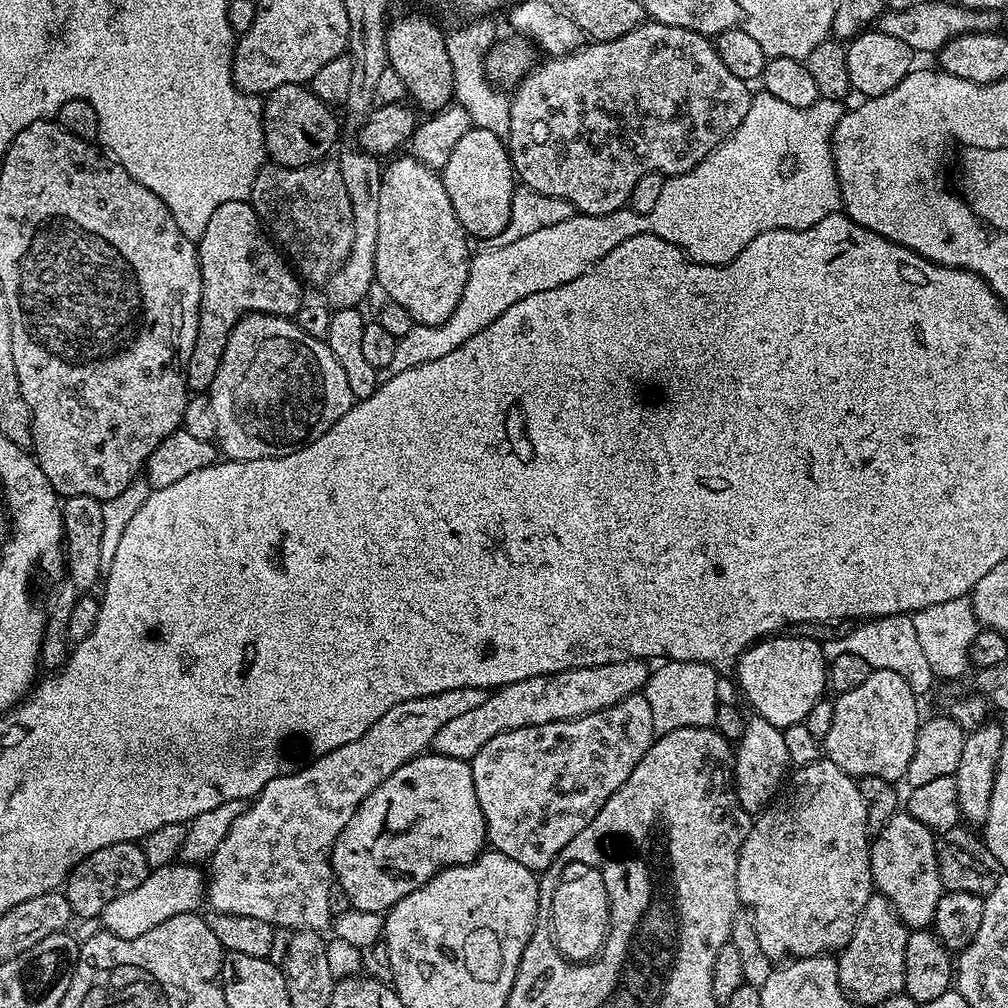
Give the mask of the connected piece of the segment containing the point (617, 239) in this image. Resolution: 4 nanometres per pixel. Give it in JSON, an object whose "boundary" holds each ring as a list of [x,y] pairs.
{"boundary":[[[763,90],[757,91],[750,102],[750,110],[746,110],[746,118],[742,118],[742,126],[738,126],[738,130],[734,130],[734,134],[730,134],[730,138],[726,138],[719,146],[710,153],[702,162],[698,162],[698,166],[694,166],[694,170],[683,172],[677,176],[669,176],[665,179],[662,186],[662,194],[658,197],[658,203],[654,205],[654,210],[650,210],[646,214],[638,214],[632,211],[631,207],[625,206],[619,208],[616,212],[610,214],[598,214],[597,216],[585,216],[583,214],[575,214],[570,218],[566,218],[564,222],[555,223],[554,226],[543,227],[534,234],[529,234],[526,238],[520,238],[510,245],[498,246],[497,248],[485,247],[485,252],[480,252],[471,257],[468,266],[468,281],[466,282],[466,290],[462,294],[462,298],[458,302],[458,306],[454,310],[454,314],[450,314],[450,318],[446,318],[446,322],[441,324],[417,324],[413,323],[410,334],[399,337],[394,346],[394,358],[390,362],[390,366],[379,369],[378,376],[381,381],[394,378],[394,374],[402,374],[402,370],[410,370],[414,366],[422,366],[426,362],[434,362],[434,358],[443,358],[444,355],[450,354],[450,350],[458,350],[458,346],[462,346],[470,338],[474,338],[474,334],[478,334],[478,330],[486,330],[486,326],[490,326],[490,322],[494,322],[494,318],[498,318],[502,314],[506,314],[506,310],[510,306],[514,306],[514,302],[518,302],[522,298],[526,298],[530,294],[538,294],[538,290],[554,290],[554,286],[562,286],[566,282],[574,282],[574,278],[578,278],[581,272],[591,268],[597,264],[602,258],[606,258],[606,254],[610,254],[610,250],[614,250],[614,246],[626,242],[626,238],[634,238],[643,232],[652,232],[658,238],[662,238],[666,242],[681,248],[694,264],[729,264],[734,258],[738,258],[738,254],[751,242],[754,238],[758,238],[758,234],[762,234],[766,230],[774,230],[775,228],[785,228],[786,230],[806,230],[810,226],[814,226],[818,222],[822,222],[822,218],[831,216],[833,212],[841,207],[840,187],[838,186],[838,178],[836,177],[836,163],[832,157],[832,135],[838,126],[840,117],[846,111],[845,105],[838,100],[825,100],[823,98],[816,100],[812,106],[799,108],[798,106],[786,106],[786,102],[774,98],[768,92]]]}

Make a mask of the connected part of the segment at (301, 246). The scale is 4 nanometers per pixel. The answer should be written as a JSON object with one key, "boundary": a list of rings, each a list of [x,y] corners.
{"boundary":[[[265,163],[264,167],[258,170],[258,178],[254,178],[250,197],[257,220],[282,252],[284,247],[283,255],[290,261],[291,267],[305,281],[308,279],[310,283],[320,285],[323,285],[347,258],[350,242],[354,242],[354,210],[350,210],[350,194],[346,194],[346,182],[342,182],[339,163],[328,163],[307,164],[297,168]]]}

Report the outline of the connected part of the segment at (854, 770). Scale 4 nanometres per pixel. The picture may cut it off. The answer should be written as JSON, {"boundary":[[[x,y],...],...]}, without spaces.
{"boundary":[[[878,669],[854,690],[839,693],[834,700],[834,723],[822,741],[823,755],[842,766],[853,778],[869,776],[900,782],[908,775],[914,742],[922,723],[918,695],[902,674]]]}

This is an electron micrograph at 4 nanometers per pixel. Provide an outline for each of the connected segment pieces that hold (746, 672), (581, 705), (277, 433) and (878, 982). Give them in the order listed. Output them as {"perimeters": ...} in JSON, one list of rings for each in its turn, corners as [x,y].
{"perimeters":[[[[773,634],[745,648],[735,661],[736,680],[755,715],[781,730],[803,724],[814,702],[822,699],[828,683],[828,666],[821,643],[810,638]]],[[[629,658],[622,662],[610,662],[593,668],[571,668],[565,672],[555,672],[552,676],[526,678],[522,682],[514,682],[504,688],[489,691],[484,697],[482,706],[477,706],[475,710],[469,710],[466,714],[458,714],[458,718],[446,722],[446,726],[442,726],[442,730],[438,730],[438,734],[434,734],[431,751],[438,756],[470,762],[476,757],[478,750],[482,750],[482,746],[486,746],[486,742],[490,742],[490,738],[503,732],[518,730],[526,726],[542,726],[550,722],[573,720],[586,714],[594,714],[598,710],[606,710],[610,706],[622,702],[622,698],[637,695],[644,688],[650,675],[649,666],[644,664],[647,663],[643,659]]],[[[265,312],[244,316],[228,334],[226,350],[220,355],[218,374],[214,374],[206,394],[218,421],[215,443],[229,460],[285,456],[326,434],[326,430],[330,430],[354,403],[350,382],[346,382],[346,374],[342,366],[338,366],[338,358],[334,358],[330,346],[323,340],[310,338],[308,332],[297,326],[295,319]]],[[[874,894],[866,902],[854,926],[854,934],[850,942],[846,947],[839,949],[836,961],[840,985],[857,1005],[879,1006],[886,998],[903,993],[906,974],[906,938],[909,931],[885,896]]]]}

